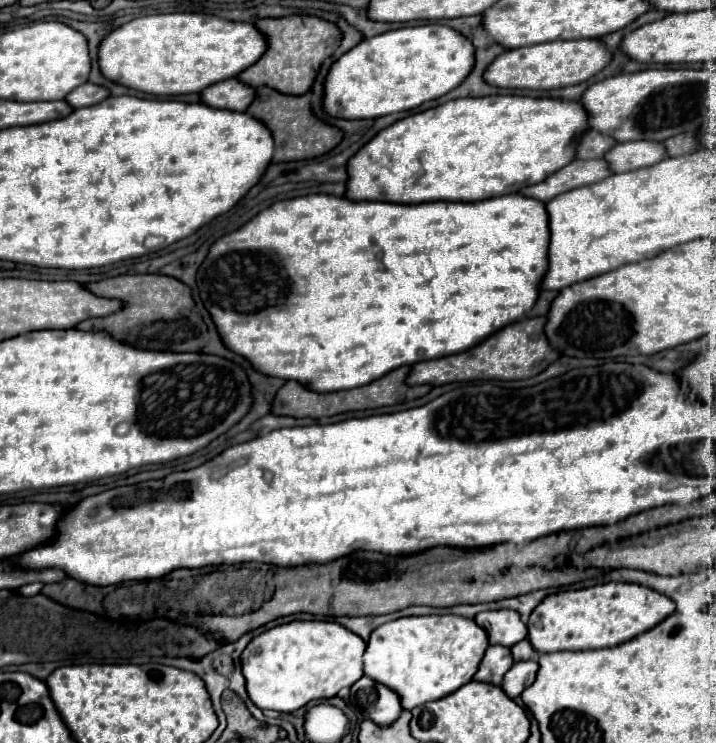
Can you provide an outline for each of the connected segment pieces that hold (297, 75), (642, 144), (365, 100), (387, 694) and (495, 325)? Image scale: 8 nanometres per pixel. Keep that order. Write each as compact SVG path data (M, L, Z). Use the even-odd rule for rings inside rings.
M293 14L285 18L263 18L257 20L255 26L267 36L269 48L261 56L261 60L247 70L243 70L237 78L245 84L251 86L273 86L281 90L283 94L305 94L311 90L325 58L329 58L343 40L341 30L319 16L309 16L309 14Z
M657 140L623 142L623 144L613 146L605 154L605 160L609 162L609 166L613 166L613 172L629 172L629 170L645 168L665 158L667 158L667 150Z
M443 24L405 26L365 38L331 66L325 82L325 110L347 120L413 110L457 88L473 70L473 54L473 42Z
M367 676L359 678L359 682L351 686L351 700L365 714L365 718L381 726L389 726L389 722L395 722L401 714L399 696Z
M309 194L291 200L281 200L259 212L239 230L219 238L201 264L197 272L197 284L201 290L201 300L211 312L213 322L223 338L223 342L237 354L245 356L259 372L267 376L277 376L285 380L299 380L317 392L337 392L351 390L357 384L365 386L393 368L415 364L423 360L443 358L471 350L481 344L497 330L519 322L533 308L541 292L541 282L549 264L549 216L545 204L523 196L505 194L479 202L421 202L421 204L393 204L393 202L353 202L349 198L339 198L331 194Z

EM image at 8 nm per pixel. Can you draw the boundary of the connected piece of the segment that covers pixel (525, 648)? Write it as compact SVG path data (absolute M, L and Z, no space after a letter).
M521 640L521 642L517 642L517 644L511 648L511 652L513 652L515 662L519 662L519 660L529 660L535 650L533 650L533 646L531 646L527 640Z

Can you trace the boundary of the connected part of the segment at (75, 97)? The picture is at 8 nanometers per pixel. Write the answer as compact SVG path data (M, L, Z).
M87 82L85 86L79 86L77 90L73 90L73 94L69 94L69 98L65 98L65 100L73 102L73 108L83 108L83 106L99 104L105 98L109 98L109 90L107 88Z

